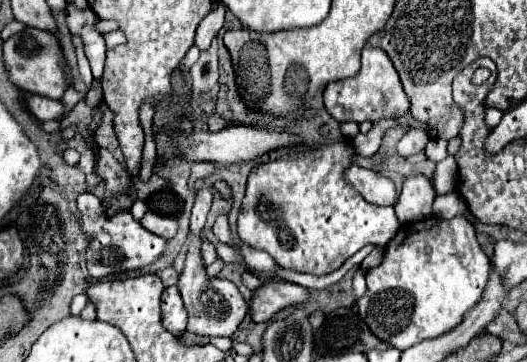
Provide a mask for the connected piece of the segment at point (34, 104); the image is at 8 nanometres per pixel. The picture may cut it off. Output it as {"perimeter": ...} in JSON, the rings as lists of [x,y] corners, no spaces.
{"perimeter":[[[25,93],[25,103],[27,103],[27,109],[31,111],[31,115],[35,115],[39,121],[51,121],[51,119],[59,121],[61,119],[61,113],[63,113],[61,101]]]}

